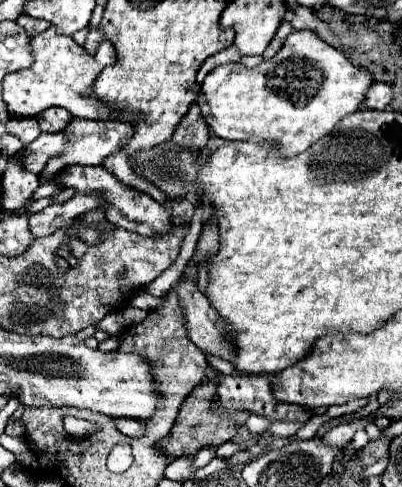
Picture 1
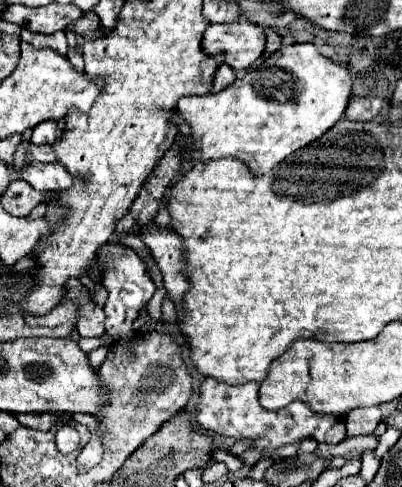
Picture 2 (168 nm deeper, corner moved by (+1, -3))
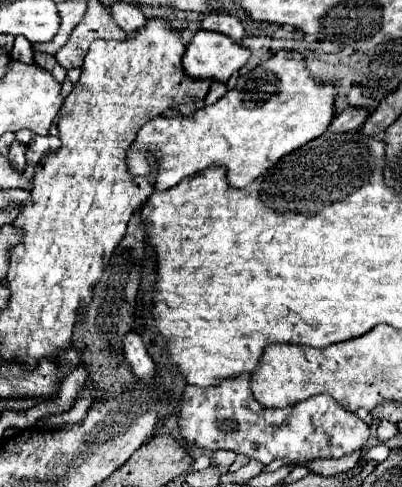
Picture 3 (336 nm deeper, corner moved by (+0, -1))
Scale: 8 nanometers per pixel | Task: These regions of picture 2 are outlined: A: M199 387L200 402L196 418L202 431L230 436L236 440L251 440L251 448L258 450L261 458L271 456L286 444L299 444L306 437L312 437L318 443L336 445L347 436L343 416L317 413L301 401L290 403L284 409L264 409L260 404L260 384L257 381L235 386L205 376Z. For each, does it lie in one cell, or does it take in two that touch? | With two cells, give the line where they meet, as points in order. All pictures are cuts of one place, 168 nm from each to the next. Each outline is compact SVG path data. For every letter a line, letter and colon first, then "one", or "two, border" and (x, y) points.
A: one

